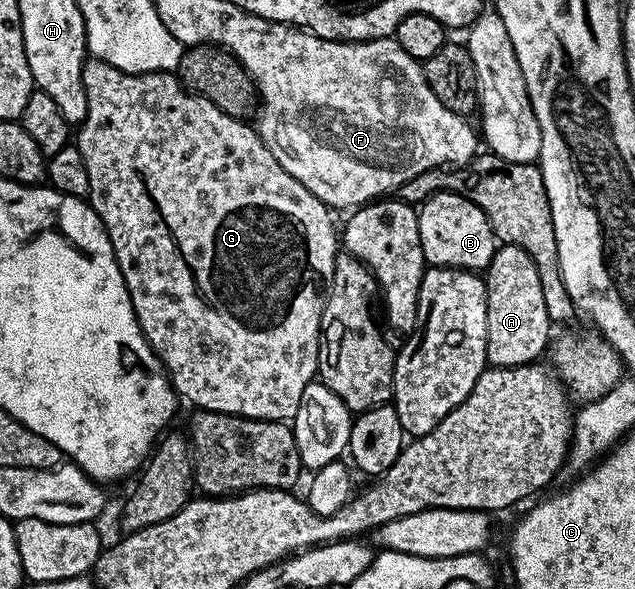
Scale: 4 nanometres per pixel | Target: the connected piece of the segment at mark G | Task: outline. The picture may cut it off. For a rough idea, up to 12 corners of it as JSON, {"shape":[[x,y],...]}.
{"shape":[[88,57],[87,198],[200,410],[294,419],[332,211],[174,73]]}

